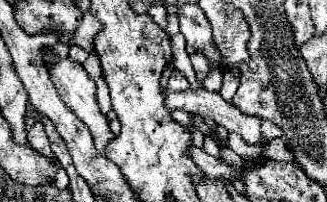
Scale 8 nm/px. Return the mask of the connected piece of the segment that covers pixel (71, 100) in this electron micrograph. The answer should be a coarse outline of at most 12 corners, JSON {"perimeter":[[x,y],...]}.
{"perimeter":[[80,62],[50,70],[62,102],[90,128],[104,156],[112,142],[96,84]]}

